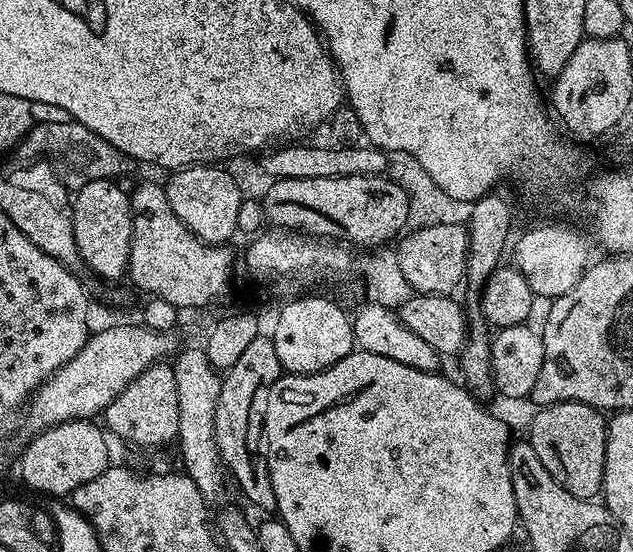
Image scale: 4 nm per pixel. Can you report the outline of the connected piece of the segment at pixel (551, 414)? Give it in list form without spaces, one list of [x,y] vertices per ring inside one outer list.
[[[556,403],[540,408],[529,427],[527,441],[539,453],[539,461],[571,493],[580,499],[596,500],[605,485],[605,458],[607,457],[606,416],[591,405]]]

